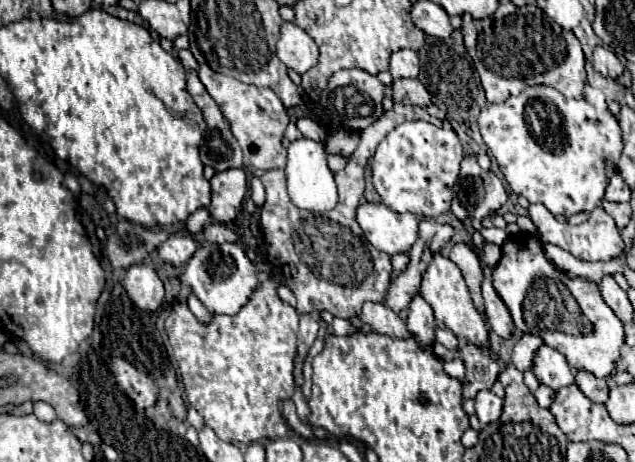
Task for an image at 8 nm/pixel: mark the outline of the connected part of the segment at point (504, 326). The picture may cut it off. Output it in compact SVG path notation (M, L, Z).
M483 266L483 300L485 300L485 318L491 326L491 330L495 330L501 338L509 338L515 332L515 324L511 320L511 314L507 312L507 306L503 304L501 296L495 292L493 284L491 284L491 266Z

